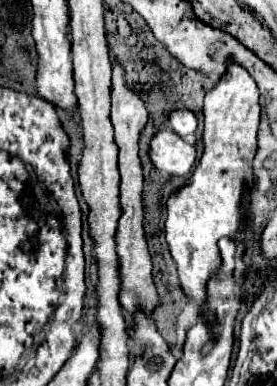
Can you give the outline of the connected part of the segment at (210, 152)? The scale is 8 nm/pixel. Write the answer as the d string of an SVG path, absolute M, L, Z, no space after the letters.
M236 62L228 64L218 84L204 96L204 154L186 186L168 200L166 242L178 266L178 278L186 296L194 298L200 312L206 312L206 282L220 266L218 240L230 236L244 218L240 196L252 184L252 160L258 150L260 92L248 70Z

